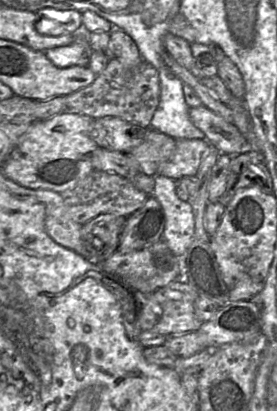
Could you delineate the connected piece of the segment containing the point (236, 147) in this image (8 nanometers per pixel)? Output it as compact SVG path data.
M207 107L190 108L189 117L204 132L207 142L220 153L233 156L250 151L250 144L239 129Z

